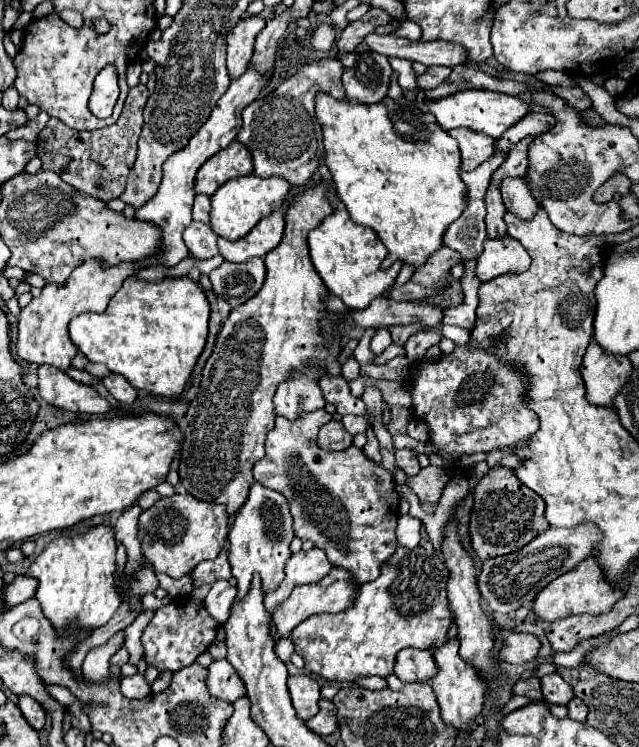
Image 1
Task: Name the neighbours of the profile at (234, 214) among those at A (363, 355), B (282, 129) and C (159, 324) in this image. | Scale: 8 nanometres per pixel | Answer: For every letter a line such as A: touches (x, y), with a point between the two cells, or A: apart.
A: apart
B: touches (272, 177)
C: apart

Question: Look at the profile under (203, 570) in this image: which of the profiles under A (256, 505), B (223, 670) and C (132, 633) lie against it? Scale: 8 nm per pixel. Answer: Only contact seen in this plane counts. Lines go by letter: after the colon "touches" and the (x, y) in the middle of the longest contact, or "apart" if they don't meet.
A: touches (229, 561)
B: apart
C: apart

